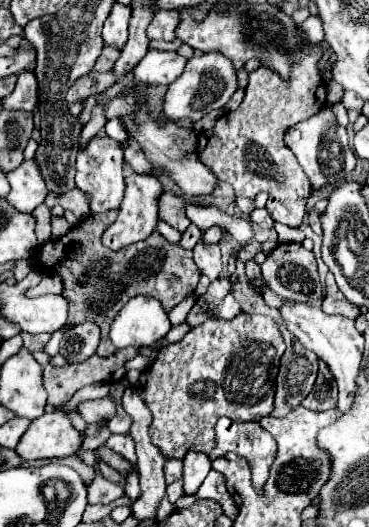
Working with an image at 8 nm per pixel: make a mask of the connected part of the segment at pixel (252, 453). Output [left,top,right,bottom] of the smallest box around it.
[208,417,276,493]

